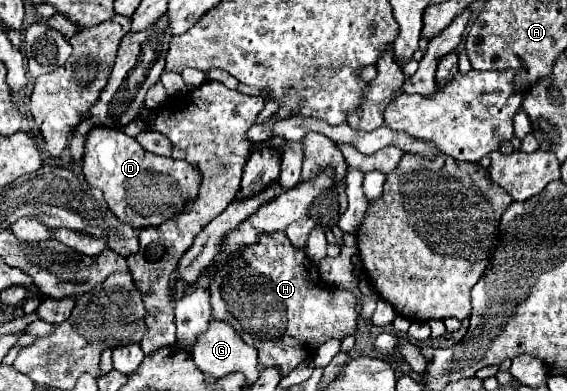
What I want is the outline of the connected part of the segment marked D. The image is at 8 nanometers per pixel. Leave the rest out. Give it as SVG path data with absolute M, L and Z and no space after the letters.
M93 128L85 140L83 154L85 180L99 188L109 210L135 230L159 226L185 212L189 200L195 200L201 188L201 172L187 160L175 160L147 152L135 138L113 128Z

